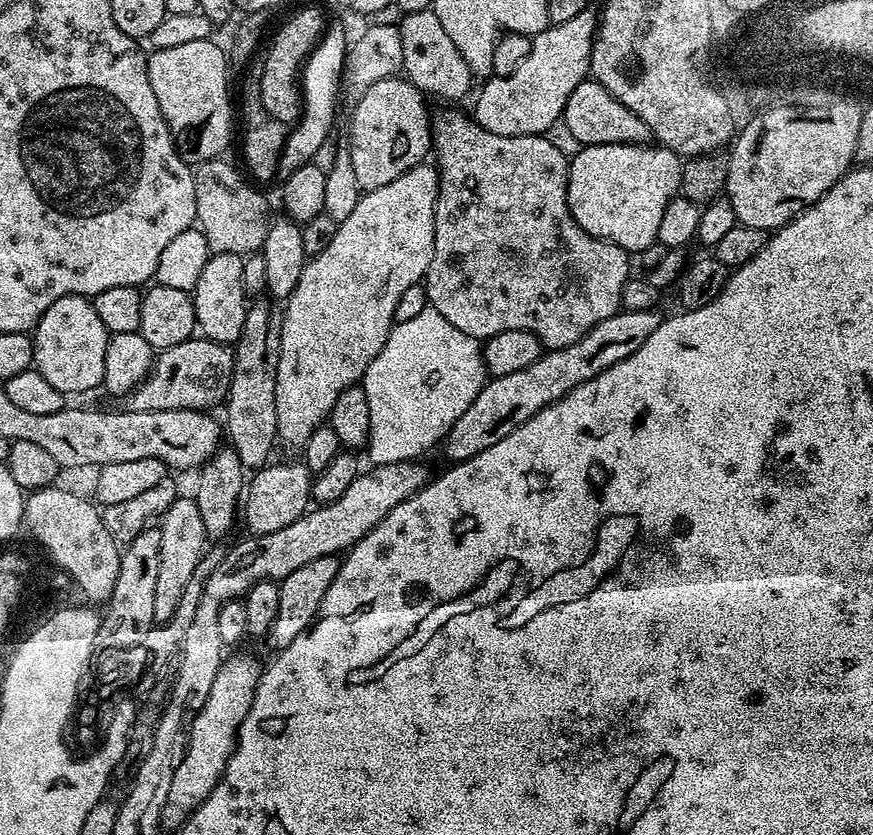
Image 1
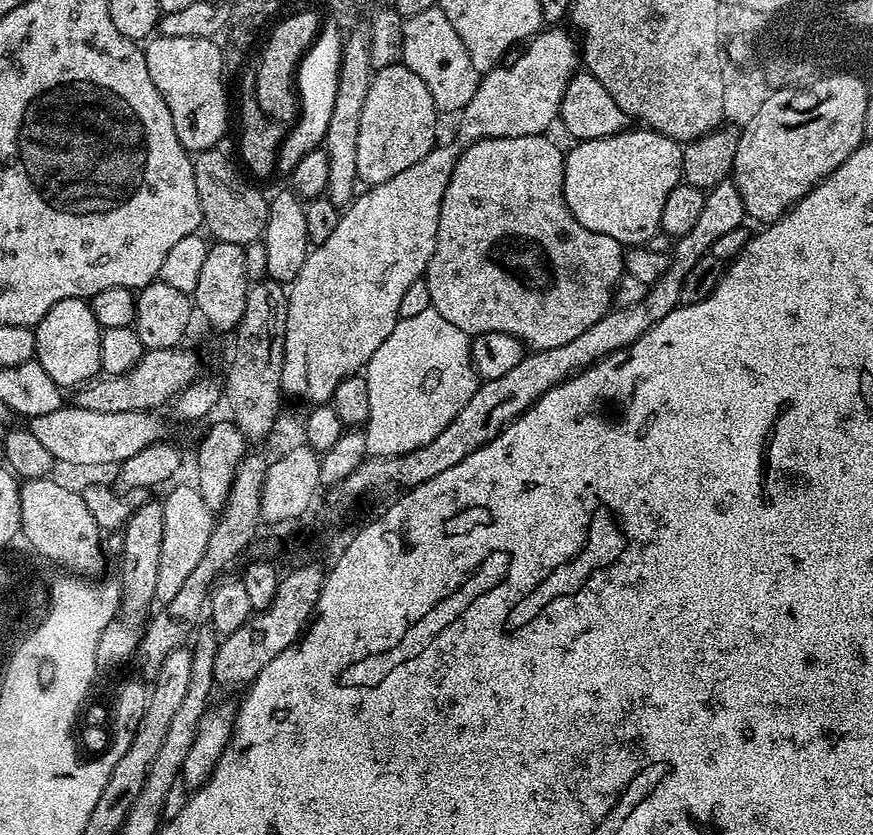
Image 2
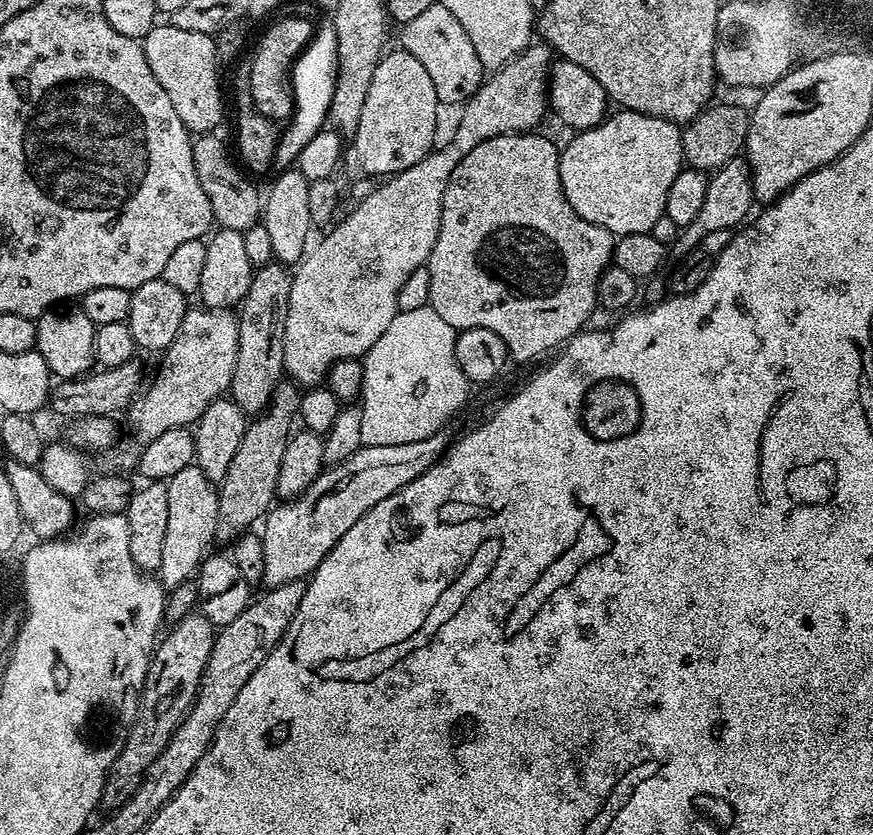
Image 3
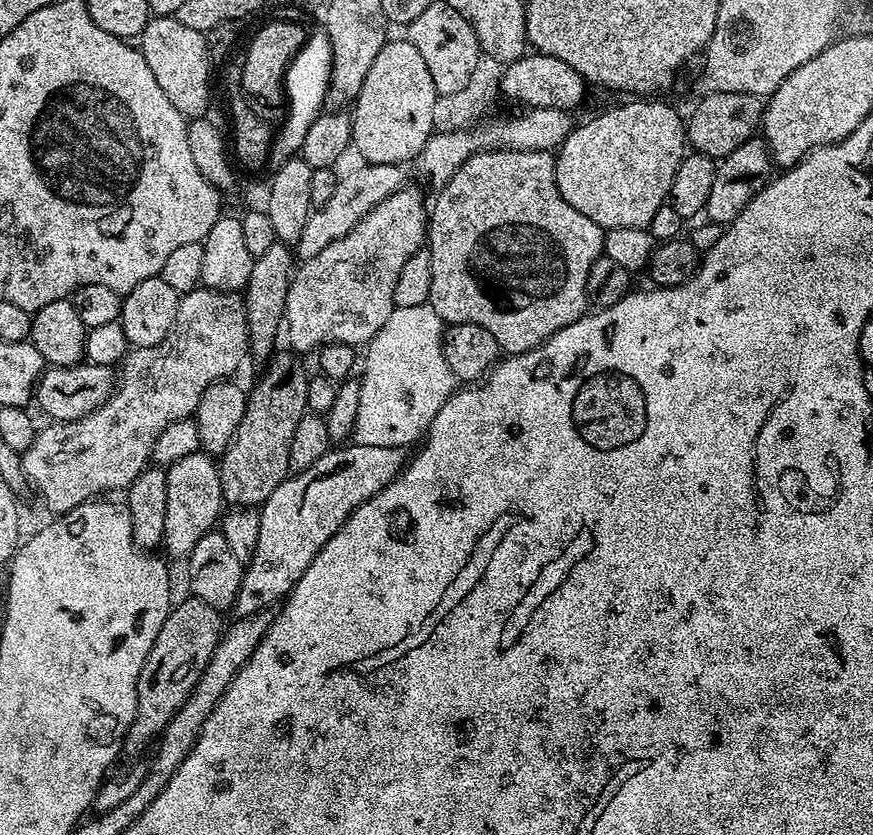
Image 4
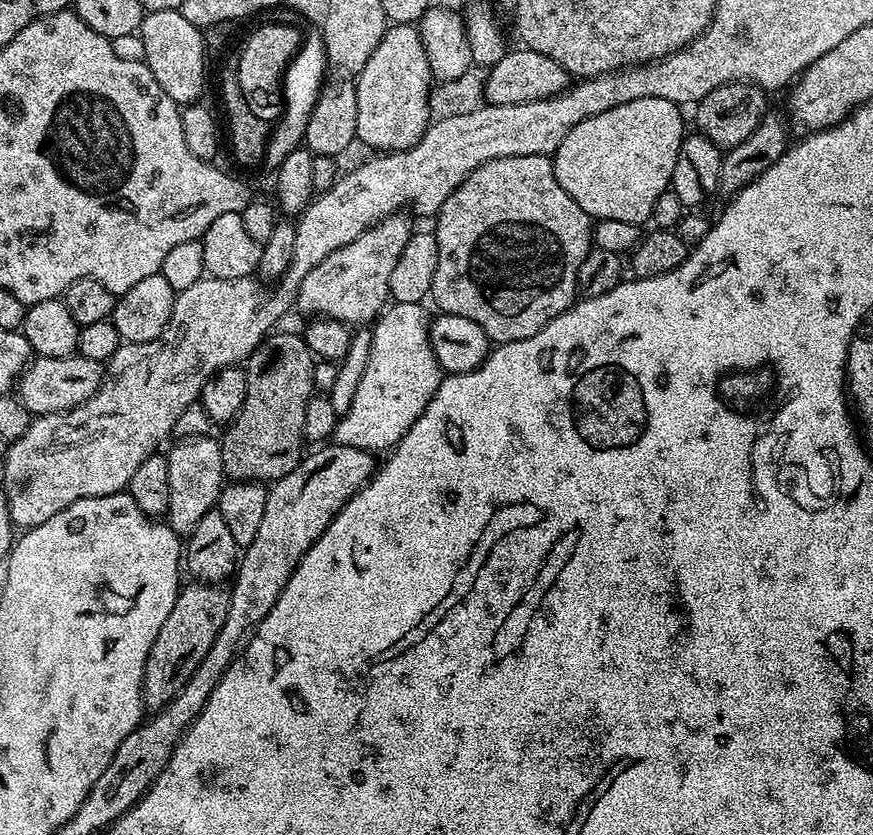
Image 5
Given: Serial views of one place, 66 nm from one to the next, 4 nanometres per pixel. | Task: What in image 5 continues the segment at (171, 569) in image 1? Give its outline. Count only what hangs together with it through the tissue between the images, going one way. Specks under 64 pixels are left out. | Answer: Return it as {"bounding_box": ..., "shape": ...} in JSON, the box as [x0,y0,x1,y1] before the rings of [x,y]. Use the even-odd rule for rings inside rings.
{"bounding_box":[166,435,226,538],"shape":[[[207,435],[180,438],[177,441],[166,452],[170,466],[170,502],[166,523],[174,529],[177,536],[187,538],[192,535],[194,526],[198,526],[198,522],[202,522],[202,518],[206,518],[206,514],[217,507],[226,477],[219,439]]]}

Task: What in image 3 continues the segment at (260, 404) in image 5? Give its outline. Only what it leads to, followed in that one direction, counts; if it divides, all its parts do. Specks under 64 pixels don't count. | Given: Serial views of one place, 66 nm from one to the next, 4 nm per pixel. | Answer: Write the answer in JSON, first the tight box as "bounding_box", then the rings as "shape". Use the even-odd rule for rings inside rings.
{"bounding_box":[216,382,301,545],"shape":[[[282,382],[274,390],[268,407],[249,423],[246,434],[242,434],[242,443],[230,461],[230,470],[226,470],[226,478],[218,484],[216,540],[219,543],[231,545],[239,540],[245,532],[259,525],[273,507],[278,496],[276,487],[282,456],[294,432],[292,419],[297,419],[301,395],[301,389],[295,383]]]}

